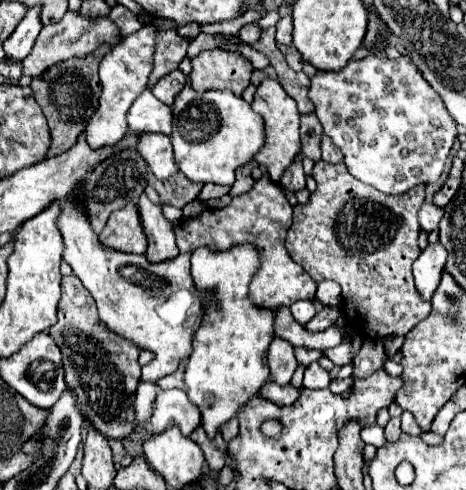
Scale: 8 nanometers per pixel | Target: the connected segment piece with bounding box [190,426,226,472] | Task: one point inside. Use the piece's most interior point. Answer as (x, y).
(215, 450)

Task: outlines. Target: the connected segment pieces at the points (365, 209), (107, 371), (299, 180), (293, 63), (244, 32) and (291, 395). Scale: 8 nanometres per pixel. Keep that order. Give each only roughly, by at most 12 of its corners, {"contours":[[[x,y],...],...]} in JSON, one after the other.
{"contours":[[[314,164],[288,254],[340,284],[346,324],[406,336],[424,186]],[[80,278],[50,326],[88,422],[132,432],[138,348],[112,334]],[[302,154],[286,168],[280,184],[292,192],[306,186]],[[280,46],[288,66],[294,72],[304,64],[300,52],[294,46]],[[254,24],[240,30],[240,38],[246,44],[256,44],[261,30]],[[266,382],[258,396],[274,404],[292,404],[300,396],[292,384]]]}

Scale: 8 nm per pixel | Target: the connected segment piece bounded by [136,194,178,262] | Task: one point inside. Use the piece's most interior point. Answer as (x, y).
(159, 231)

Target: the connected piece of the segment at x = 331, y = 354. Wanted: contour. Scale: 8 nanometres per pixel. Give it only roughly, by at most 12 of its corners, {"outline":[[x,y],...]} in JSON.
{"outline":[[350,342],[326,350],[324,356],[336,366],[352,362]]}

